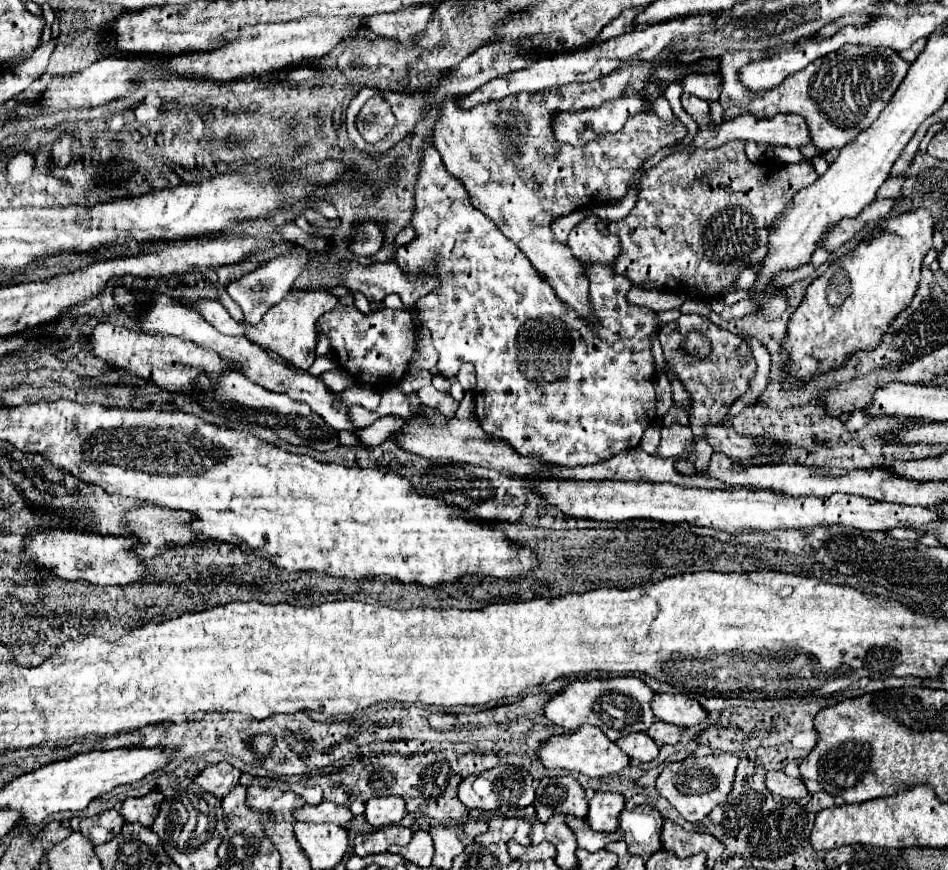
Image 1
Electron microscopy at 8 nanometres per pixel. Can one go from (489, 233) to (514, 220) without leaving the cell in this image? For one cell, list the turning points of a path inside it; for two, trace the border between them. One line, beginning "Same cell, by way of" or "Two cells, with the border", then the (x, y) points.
Two cells, with the border (464, 185), (472, 205), (496, 223), (498, 229), (526, 255), (536, 271)

